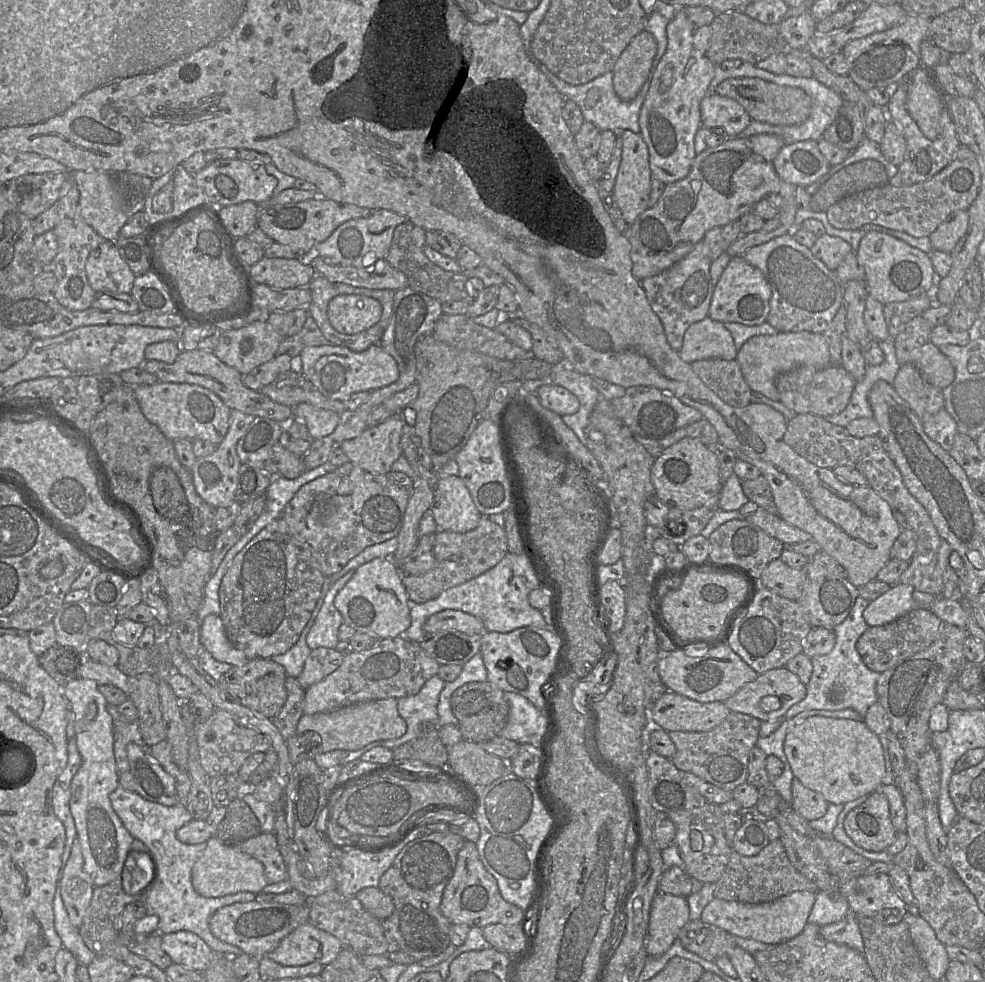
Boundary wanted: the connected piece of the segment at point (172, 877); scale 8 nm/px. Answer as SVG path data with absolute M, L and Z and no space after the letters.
M118 786L109 798L113 810L124 827L134 838L145 844L152 856L155 876L146 895L146 908L148 915L156 915L159 918L158 933L164 935L178 931L189 931L199 936L215 954L229 957L241 956L244 952L240 948L225 943L212 934L209 928L209 919L222 907L238 902L254 901L257 894L239 892L220 898L206 898L194 890L191 882L192 868L204 853L206 843L189 845L176 838L176 832L194 820L188 810L180 804L164 806L149 801L138 793L128 791L121 786Z

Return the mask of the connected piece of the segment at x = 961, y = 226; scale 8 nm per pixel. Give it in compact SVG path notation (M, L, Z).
M953 212L928 238L933 250L951 253L965 234L968 226L968 212Z

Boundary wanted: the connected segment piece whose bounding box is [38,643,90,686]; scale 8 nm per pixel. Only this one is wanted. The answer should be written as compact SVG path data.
M57 643L38 657L39 664L60 686L79 678L78 671L88 659L81 649Z

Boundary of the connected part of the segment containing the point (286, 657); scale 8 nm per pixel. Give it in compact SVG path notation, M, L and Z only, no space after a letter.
M320 597L317 601L316 607L314 608L312 615L304 627L298 641L285 653L275 655L270 658L276 663L282 665L288 676L297 678L303 670L305 660L311 653L311 649L306 642L306 637L315 622L323 601L324 597Z

